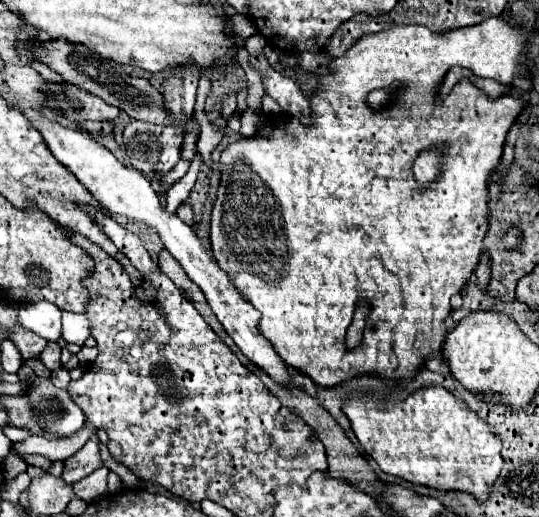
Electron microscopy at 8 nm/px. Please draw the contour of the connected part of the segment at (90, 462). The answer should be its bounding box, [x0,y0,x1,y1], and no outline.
[60,432,102,484]

